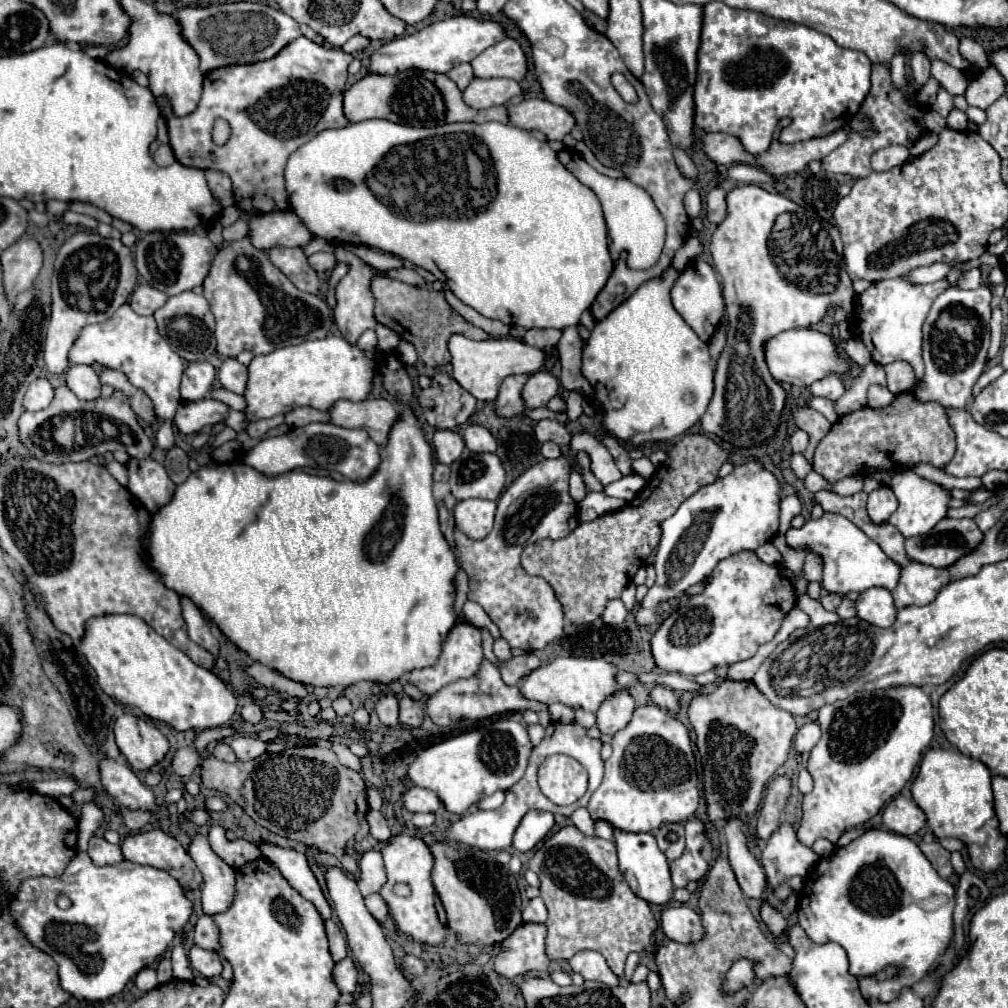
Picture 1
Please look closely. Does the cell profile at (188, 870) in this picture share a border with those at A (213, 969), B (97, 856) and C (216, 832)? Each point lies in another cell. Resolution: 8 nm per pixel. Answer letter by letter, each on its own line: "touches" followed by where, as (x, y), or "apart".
A: apart
B: touches (121, 852)
C: apart

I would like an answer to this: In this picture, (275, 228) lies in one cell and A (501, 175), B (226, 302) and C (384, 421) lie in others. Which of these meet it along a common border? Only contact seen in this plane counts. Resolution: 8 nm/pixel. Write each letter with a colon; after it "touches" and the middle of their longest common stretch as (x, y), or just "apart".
A: touches (302, 221)
B: touches (255, 246)
C: apart

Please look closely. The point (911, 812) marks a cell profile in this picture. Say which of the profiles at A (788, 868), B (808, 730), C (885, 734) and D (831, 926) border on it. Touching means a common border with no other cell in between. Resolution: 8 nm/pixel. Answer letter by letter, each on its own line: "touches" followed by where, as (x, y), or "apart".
A: apart
B: apart
C: touches (886, 804)
D: touches (895, 832)

